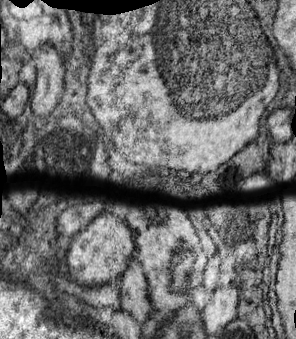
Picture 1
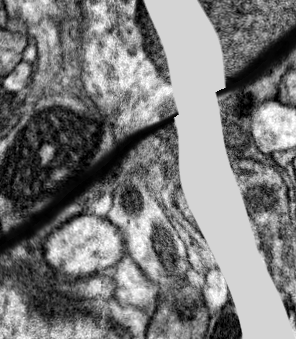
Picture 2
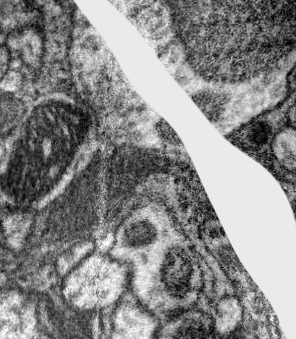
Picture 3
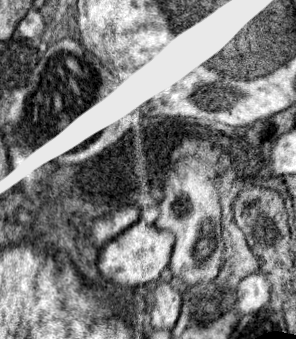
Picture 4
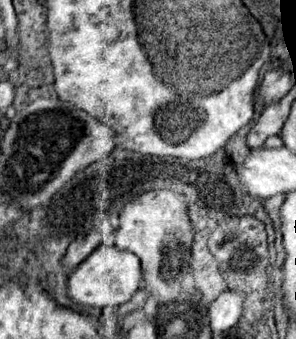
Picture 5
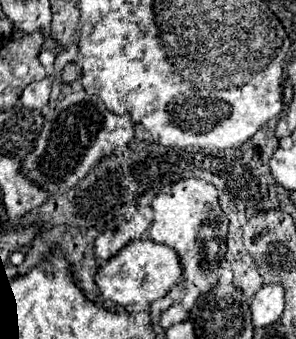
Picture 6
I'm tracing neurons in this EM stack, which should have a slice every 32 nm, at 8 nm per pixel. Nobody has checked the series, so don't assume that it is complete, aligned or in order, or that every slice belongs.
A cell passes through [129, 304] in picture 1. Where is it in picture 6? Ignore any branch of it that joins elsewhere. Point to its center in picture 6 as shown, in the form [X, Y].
[182, 337]

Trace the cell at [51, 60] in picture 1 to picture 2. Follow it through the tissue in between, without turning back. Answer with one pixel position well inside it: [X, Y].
[48, 35]

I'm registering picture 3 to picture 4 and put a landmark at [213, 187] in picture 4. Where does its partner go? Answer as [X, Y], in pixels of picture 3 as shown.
[178, 214]

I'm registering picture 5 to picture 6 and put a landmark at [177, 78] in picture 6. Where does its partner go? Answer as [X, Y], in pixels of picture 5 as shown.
[159, 80]

